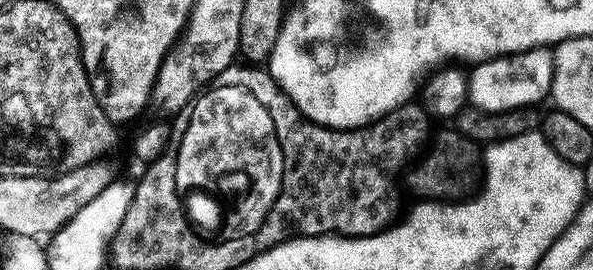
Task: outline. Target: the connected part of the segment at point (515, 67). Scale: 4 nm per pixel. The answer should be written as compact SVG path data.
M546 48L527 49L524 53L513 53L505 57L497 57L489 61L476 64L475 70L469 73L469 101L476 109L483 109L486 113L502 113L505 109L522 109L535 107L539 100L545 98L551 91L551 76L555 73L555 58Z

